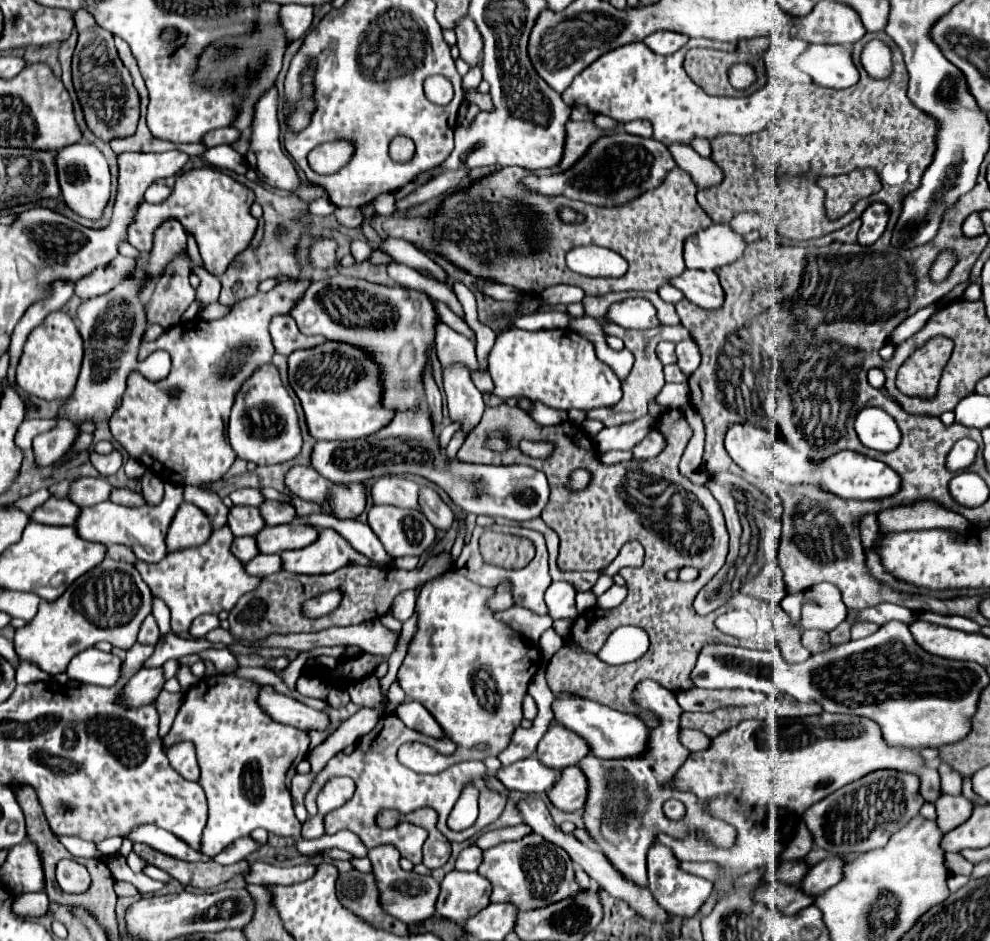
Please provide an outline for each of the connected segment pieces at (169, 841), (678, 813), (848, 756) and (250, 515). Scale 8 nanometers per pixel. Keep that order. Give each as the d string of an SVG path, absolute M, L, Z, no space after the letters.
M136 825L130 829L126 839L134 841L134 843L146 843L152 849L156 849L164 855L170 855L174 859L182 859L182 861L206 859L206 855L196 855L196 851L190 851L190 847L186 847L186 843L182 843L180 839L174 839L174 835L170 835L168 831L162 831L160 827L154 827L154 825Z
M670 799L670 801L664 803L664 815L666 815L668 819L680 821L680 819L686 815L686 807L684 807L684 803L678 801L678 799Z
M832 713L780 719L774 727L756 719L740 721L714 737L708 749L690 753L668 787L692 791L700 799L732 795L744 805L776 805L802 815L826 795L876 769L902 769L916 773L920 777L920 793L928 803L936 803L942 795L938 771L930 769L918 753L886 745L878 725L870 719Z
M232 507L228 513L228 527L232 529L234 537L254 537L264 527L264 521L258 513L258 507Z

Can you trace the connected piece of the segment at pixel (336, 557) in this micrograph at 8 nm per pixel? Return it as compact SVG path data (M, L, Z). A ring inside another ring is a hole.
M322 529L318 533L318 539L310 547L298 551L286 551L280 557L282 557L282 569L306 575L332 573L352 561L358 565L376 565L364 555L358 555L358 551L346 545L346 539L342 539L336 531L330 529Z

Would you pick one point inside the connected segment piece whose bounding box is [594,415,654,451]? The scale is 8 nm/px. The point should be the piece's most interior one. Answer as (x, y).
(624, 437)

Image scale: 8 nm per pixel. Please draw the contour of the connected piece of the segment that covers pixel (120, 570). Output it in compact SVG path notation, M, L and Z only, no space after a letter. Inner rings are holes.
M106 557L98 567L76 579L74 585L70 585L56 601L40 603L40 609L30 625L16 631L14 649L20 659L38 663L46 673L58 675L66 671L66 665L74 655L98 641L108 641L114 647L130 649L136 643L138 629L150 611L152 593L142 581L138 569L130 563L116 563ZM84 593L94 597L94 603L90 605L90 617L86 603L82 601Z

